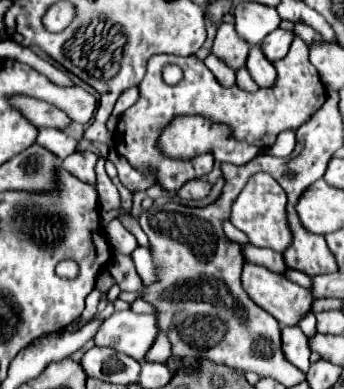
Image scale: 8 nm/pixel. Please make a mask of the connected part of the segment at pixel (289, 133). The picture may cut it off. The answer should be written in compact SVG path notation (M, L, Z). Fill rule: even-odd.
M286 130L286 132L280 132L276 142L268 148L268 154L274 154L274 156L288 156L292 150L294 150L294 144L296 144L296 134L294 130Z

